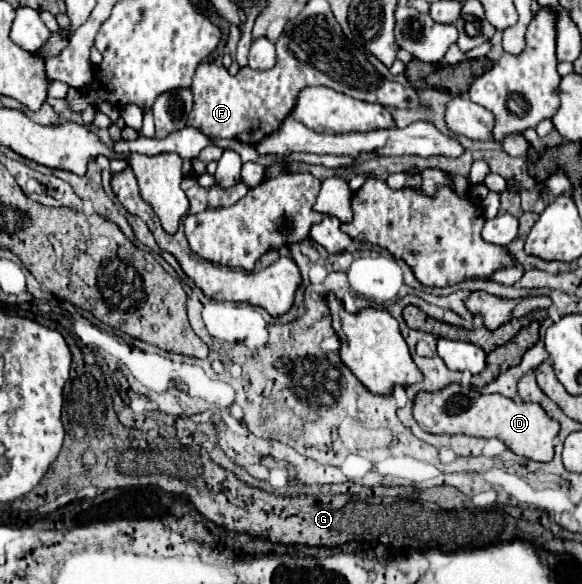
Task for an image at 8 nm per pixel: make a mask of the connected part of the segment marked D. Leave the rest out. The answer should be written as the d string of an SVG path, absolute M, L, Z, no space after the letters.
M450 383L438 391L418 391L414 399L414 419L428 433L464 433L472 437L496 437L504 441L516 455L550 461L554 457L554 437L560 423L550 419L538 403L514 401L504 395L470 395L470 389Z

